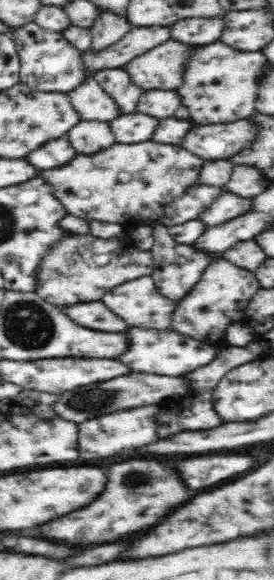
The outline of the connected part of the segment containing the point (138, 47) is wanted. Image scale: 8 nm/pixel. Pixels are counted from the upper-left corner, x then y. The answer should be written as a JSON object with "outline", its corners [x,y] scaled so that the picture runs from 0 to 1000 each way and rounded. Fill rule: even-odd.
{"outline":[[[478,47],[445,67],[401,76],[394,83],[321,83],[299,88],[299,117],[321,131],[361,121],[438,117],[496,97],[620,67],[620,47]]]}

